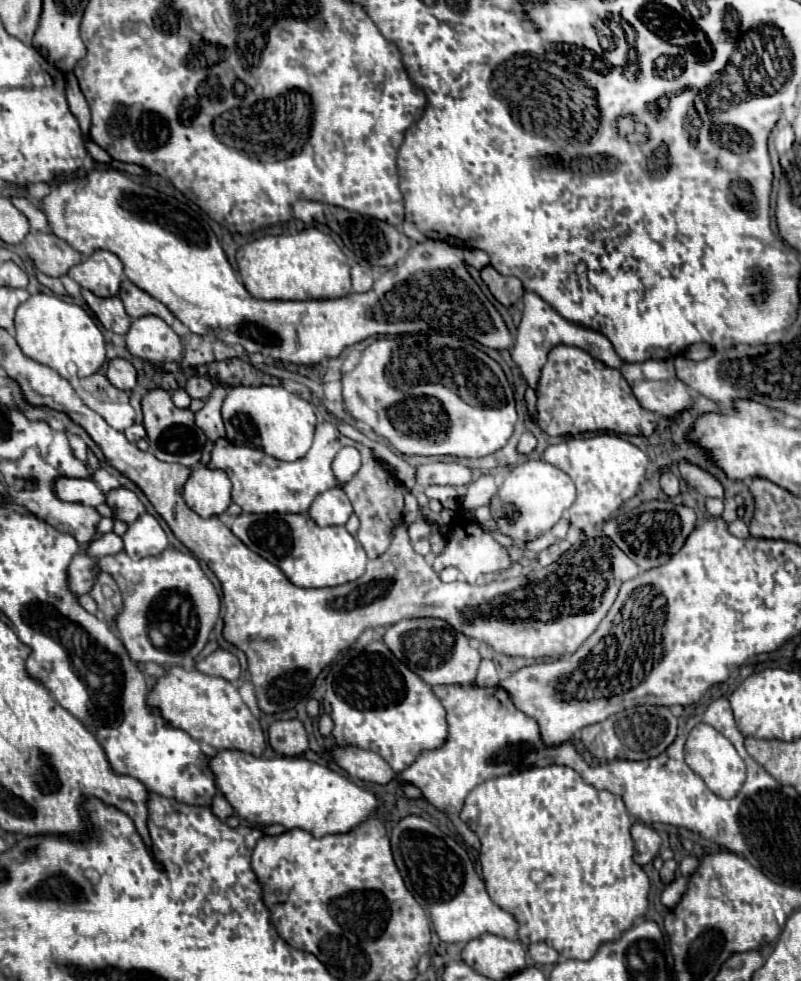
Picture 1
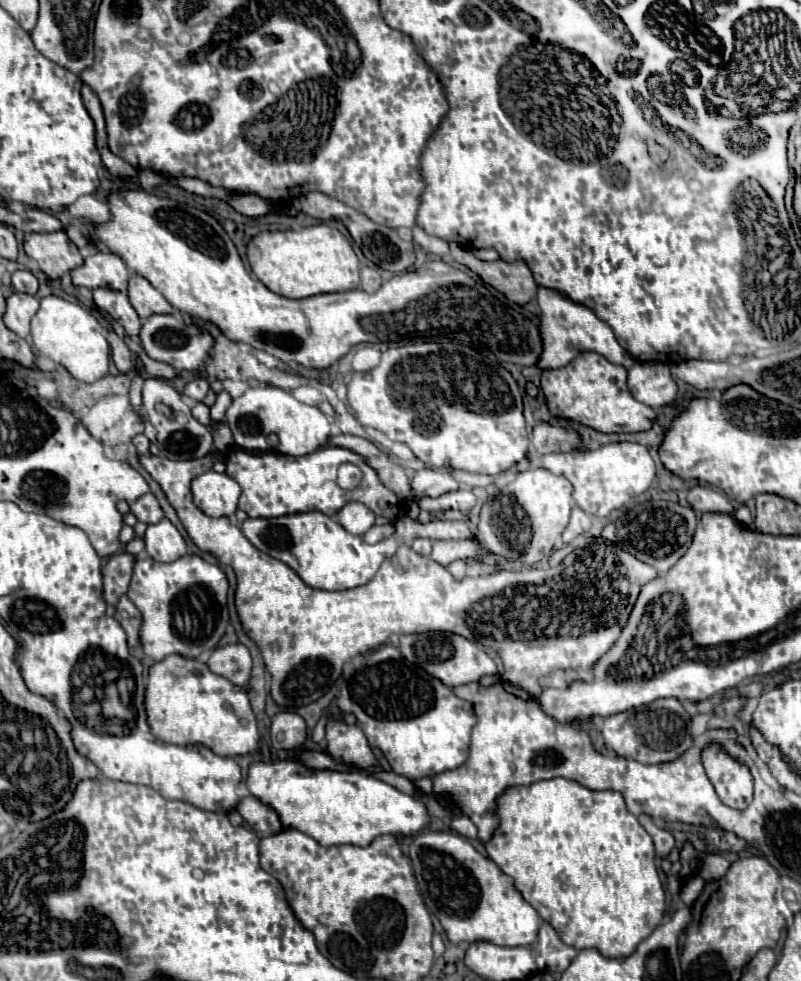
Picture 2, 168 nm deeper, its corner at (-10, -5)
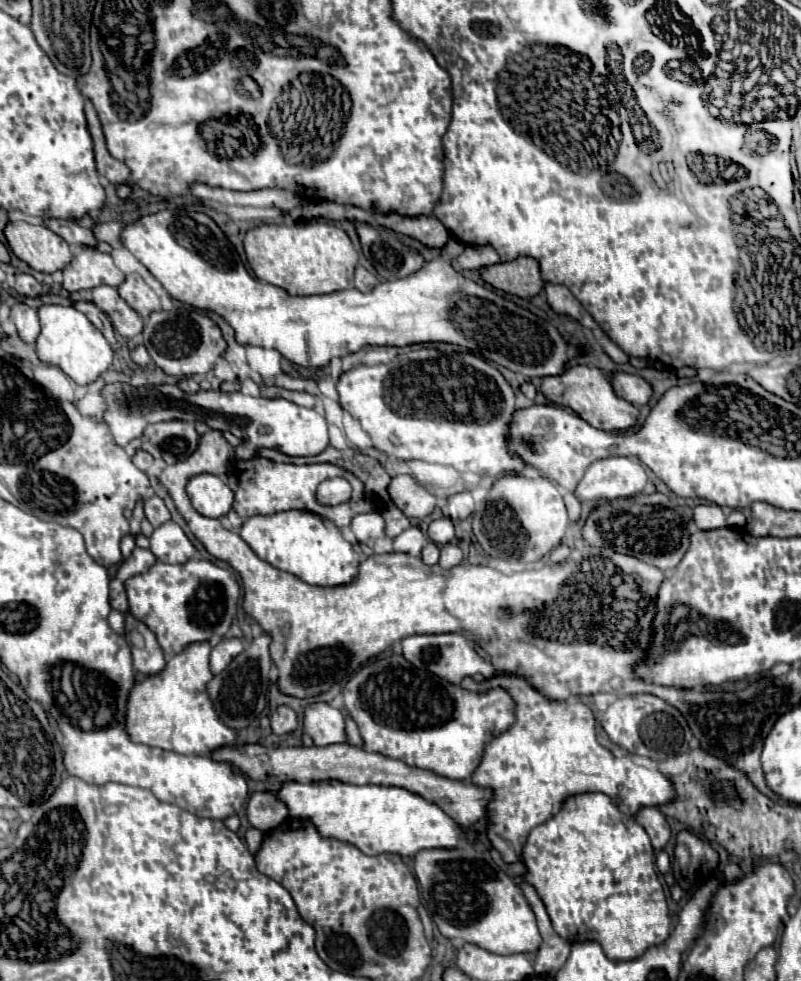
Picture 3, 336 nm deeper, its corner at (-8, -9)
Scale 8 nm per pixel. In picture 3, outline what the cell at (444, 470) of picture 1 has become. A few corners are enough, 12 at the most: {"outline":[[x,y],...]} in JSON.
{"outline":[[406,474],[388,494],[408,518],[426,518],[436,496]]}

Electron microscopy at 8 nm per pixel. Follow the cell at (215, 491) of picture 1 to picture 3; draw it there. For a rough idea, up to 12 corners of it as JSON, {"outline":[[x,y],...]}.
{"outline":[[214,474],[188,480],[192,506],[208,518],[232,508],[232,490]]}

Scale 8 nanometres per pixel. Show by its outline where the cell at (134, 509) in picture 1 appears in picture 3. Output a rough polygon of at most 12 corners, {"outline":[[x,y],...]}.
{"outline":[[146,500],[144,512],[154,528],[170,520],[164,500]]}

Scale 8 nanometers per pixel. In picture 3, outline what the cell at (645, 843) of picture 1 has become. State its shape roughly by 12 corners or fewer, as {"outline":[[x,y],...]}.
{"outline":[[642,808],[636,822],[654,850],[670,840],[670,826],[658,808]]}

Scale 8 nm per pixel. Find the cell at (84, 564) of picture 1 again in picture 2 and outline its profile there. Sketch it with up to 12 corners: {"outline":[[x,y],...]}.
{"outline":[[118,552],[102,564],[102,598],[126,594],[134,556]]}

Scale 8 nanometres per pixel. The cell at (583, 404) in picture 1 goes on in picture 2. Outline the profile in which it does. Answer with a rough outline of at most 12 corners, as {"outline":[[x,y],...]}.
{"outline":[[584,352],[544,370],[554,418],[598,432],[644,432],[656,412],[624,366]]}

